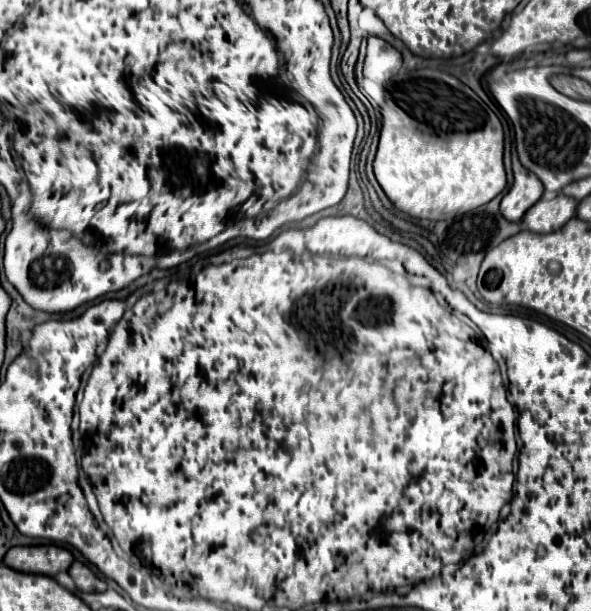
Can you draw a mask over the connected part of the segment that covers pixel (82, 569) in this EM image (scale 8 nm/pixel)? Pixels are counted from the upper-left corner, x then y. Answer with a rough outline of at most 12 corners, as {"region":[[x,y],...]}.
{"region":[[72,562],[68,574],[80,592],[104,592],[100,580],[86,564]]}

